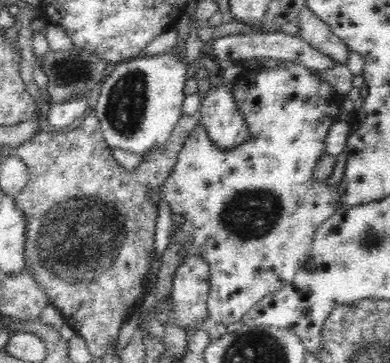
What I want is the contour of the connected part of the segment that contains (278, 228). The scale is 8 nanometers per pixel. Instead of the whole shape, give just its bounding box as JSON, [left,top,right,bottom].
[162,61,339,326]

